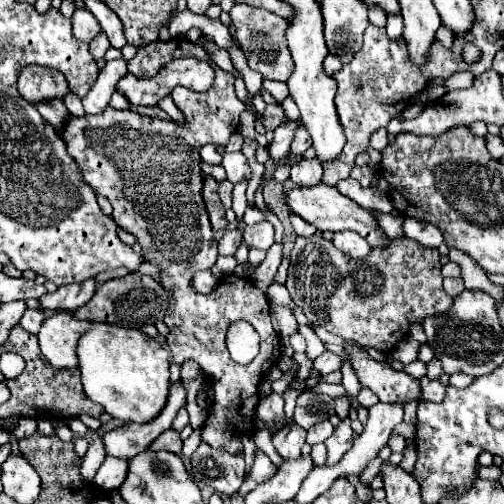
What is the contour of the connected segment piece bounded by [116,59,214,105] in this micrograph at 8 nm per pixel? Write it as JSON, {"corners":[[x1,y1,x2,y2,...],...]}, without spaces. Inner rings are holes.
{"corners":[[174,59,152,79,138,79,126,73,116,89,124,93,132,105,156,105,162,97,170,95,176,85,192,91,206,91,214,81,214,69,200,59]]}

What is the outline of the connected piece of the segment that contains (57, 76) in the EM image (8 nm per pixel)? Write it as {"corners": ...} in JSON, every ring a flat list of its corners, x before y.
{"corners":[[28,65,20,73,18,91,28,103,36,105,40,101,64,99,70,89,68,89,66,77,58,69]]}

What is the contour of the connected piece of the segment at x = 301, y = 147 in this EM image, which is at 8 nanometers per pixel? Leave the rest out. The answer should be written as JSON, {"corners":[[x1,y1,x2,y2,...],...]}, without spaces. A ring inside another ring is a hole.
{"corners":[[300,123,300,129,296,129,296,137,294,137,294,141,292,141,292,145,290,145,290,153,288,153,288,157,282,157,280,161,276,161,276,165,288,165,288,163,292,161,292,157,302,155,310,145,312,145,312,139,308,137,306,127]]}

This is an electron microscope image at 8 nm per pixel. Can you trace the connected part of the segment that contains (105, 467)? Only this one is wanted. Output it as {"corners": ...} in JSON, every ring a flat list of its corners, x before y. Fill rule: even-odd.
{"corners":[[106,457,94,475,94,485,100,489,118,489,128,473,128,461,118,457]]}

